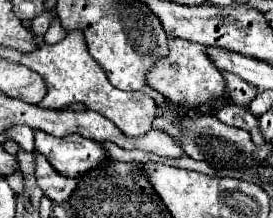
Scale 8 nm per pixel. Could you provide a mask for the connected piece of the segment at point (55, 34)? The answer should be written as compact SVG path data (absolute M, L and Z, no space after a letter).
M53 16L53 22L51 22L51 26L49 26L49 38L45 38L45 42L47 42L47 44L55 44L55 42L63 40L65 34L67 34L67 32L61 28L59 18Z

